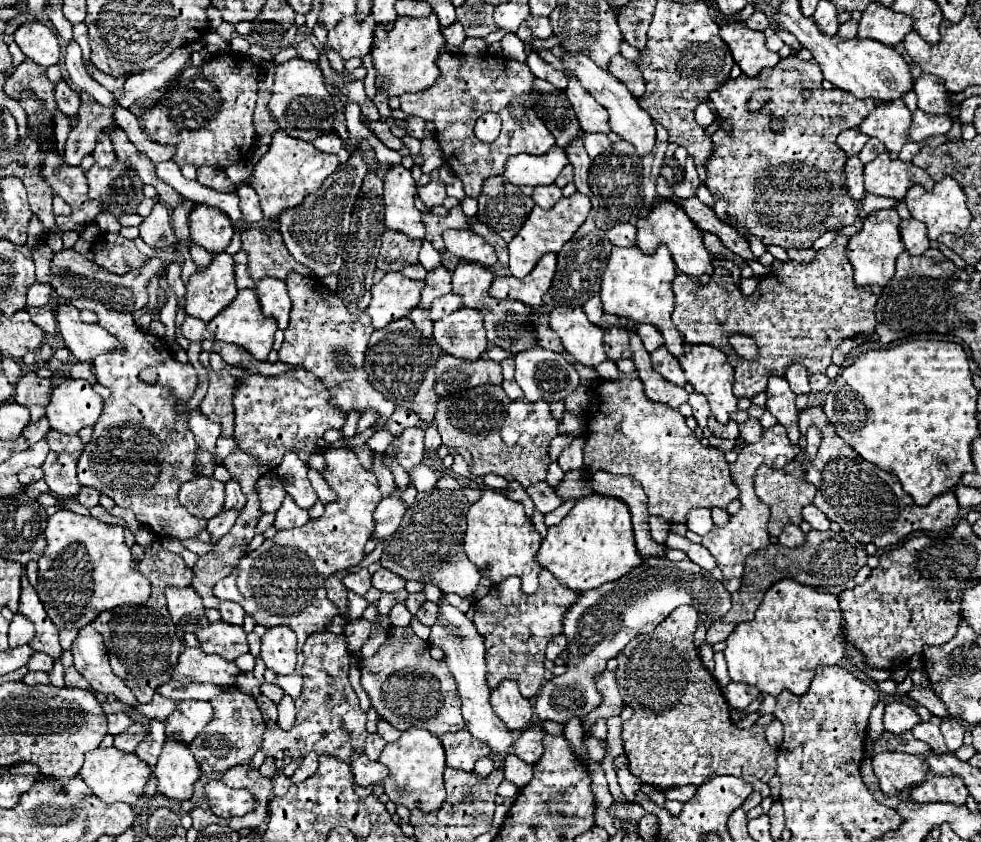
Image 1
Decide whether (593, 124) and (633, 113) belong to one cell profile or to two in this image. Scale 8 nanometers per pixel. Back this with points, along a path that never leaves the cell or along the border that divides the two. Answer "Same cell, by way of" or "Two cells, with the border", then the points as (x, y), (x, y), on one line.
Two cells, with the border (567, 74), (574, 74), (575, 78), (579, 79), (582, 87), (600, 105), (603, 105), (608, 110), (608, 123), (611, 130)

